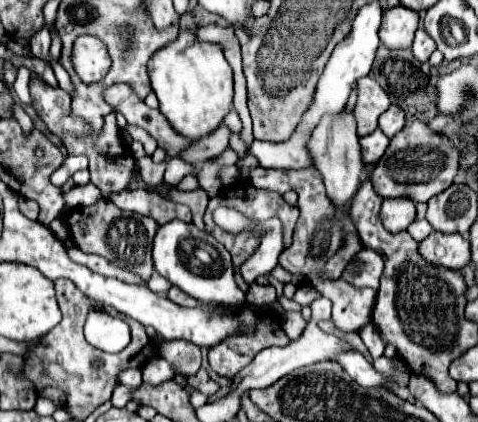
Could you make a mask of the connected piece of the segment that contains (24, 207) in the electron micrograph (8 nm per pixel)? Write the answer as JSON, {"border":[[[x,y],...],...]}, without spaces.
{"border":[[[20,199],[20,211],[28,217],[28,219],[38,219],[38,203],[32,201],[32,199]]]}

